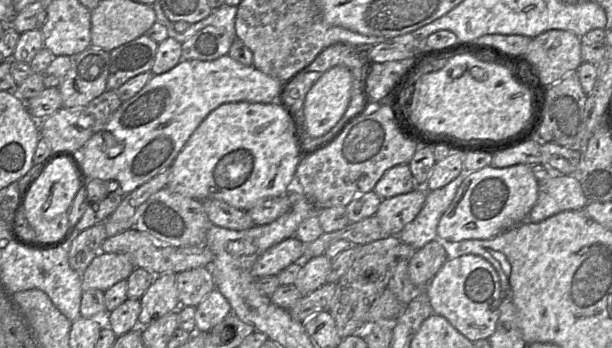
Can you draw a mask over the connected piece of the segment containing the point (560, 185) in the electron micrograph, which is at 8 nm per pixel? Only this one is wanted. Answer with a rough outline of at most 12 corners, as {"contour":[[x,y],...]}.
{"contour":[[575,175],[540,180],[519,224],[538,223],[588,202]]}

